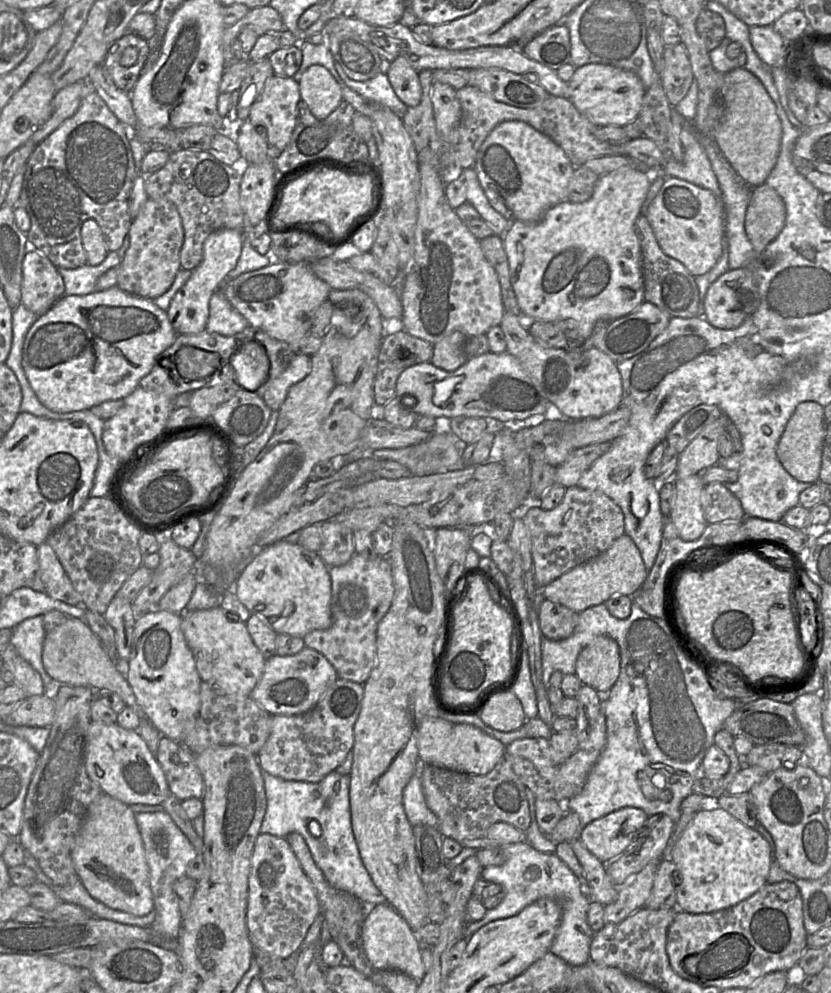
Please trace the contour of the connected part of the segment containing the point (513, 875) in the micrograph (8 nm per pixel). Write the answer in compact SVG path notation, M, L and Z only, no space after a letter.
M486 837L463 839L459 843L462 847L470 847L476 850L499 849L506 858L504 864L484 867L480 873L480 877L484 880L500 884L503 887L503 900L495 908L487 910L484 917L479 921L468 923L464 938L469 939L470 936L491 921L512 917L539 899L551 898L559 902L562 916L550 951L570 966L582 966L590 961L591 945L595 934L587 921L590 899L585 893L583 881L572 872L555 852L540 852L526 841L501 843Z

